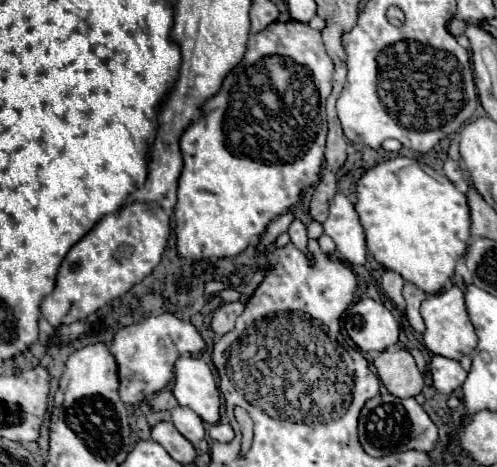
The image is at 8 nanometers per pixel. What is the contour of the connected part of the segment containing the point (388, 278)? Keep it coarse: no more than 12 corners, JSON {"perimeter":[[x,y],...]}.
{"perimeter":[[391,270],[383,272],[381,288],[395,308],[405,314],[401,296],[405,280]]}

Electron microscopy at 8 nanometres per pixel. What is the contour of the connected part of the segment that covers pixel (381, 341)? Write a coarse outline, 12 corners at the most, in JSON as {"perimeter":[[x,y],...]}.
{"perimeter":[[371,298],[345,312],[345,330],[363,352],[398,343],[395,316]]}

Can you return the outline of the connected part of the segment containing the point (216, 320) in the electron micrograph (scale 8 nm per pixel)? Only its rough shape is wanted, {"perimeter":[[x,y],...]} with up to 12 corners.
{"perimeter":[[241,302],[223,304],[211,320],[217,336],[231,332],[243,312]]}

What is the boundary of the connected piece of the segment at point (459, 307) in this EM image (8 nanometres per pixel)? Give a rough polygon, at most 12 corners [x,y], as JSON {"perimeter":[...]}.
{"perimeter":[[463,290],[421,304],[425,346],[461,360],[477,346]]}

